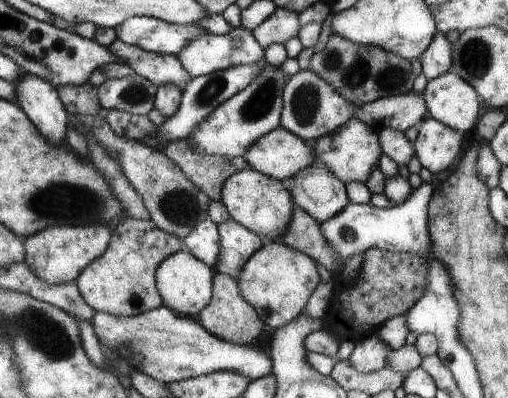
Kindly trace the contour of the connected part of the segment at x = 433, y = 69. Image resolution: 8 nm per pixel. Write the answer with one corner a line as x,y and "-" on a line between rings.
438,31
435,34
434,41
423,51
419,61
421,61
422,73
428,80
437,78
438,75
453,68
453,45
449,43
445,33

